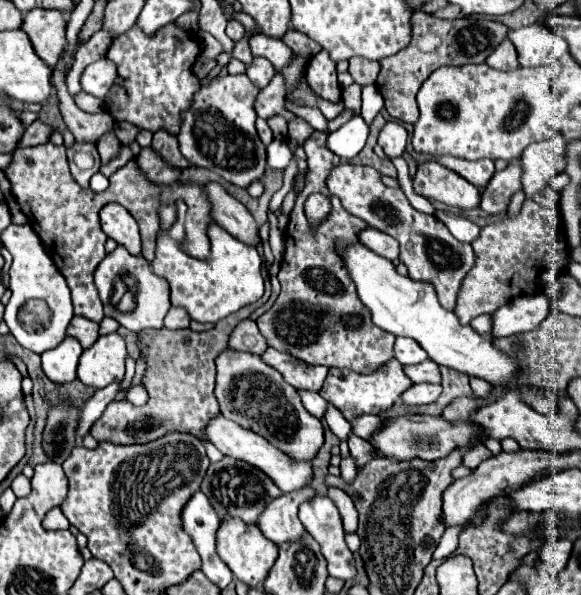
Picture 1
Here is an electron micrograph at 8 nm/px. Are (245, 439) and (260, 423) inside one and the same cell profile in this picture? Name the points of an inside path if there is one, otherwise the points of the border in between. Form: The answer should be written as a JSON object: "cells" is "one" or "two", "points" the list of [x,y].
{"cells":"two","points":[[219,413],[233,420],[241,427],[252,429],[256,434],[260,434],[270,444],[287,453],[293,461],[310,461],[312,463]]}

